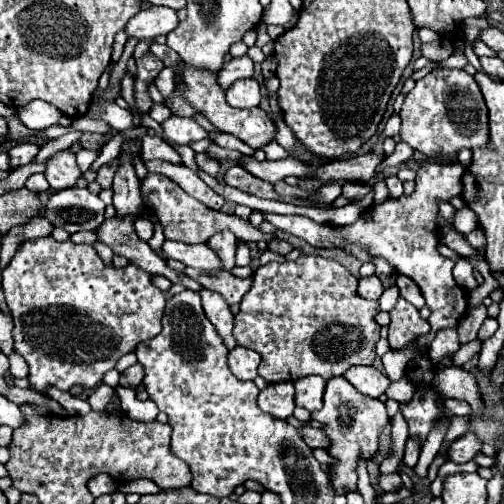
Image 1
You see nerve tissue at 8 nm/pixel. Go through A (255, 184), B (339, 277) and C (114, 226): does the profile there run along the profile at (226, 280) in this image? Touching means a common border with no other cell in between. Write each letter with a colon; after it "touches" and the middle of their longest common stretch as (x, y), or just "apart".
A: apart
B: touches (249, 289)
C: touches (192, 278)

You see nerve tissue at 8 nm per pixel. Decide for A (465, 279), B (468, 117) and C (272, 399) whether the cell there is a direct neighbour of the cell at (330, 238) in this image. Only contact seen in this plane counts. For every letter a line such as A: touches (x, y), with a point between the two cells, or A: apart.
A: touches (453, 275)
B: touches (437, 158)
C: apart

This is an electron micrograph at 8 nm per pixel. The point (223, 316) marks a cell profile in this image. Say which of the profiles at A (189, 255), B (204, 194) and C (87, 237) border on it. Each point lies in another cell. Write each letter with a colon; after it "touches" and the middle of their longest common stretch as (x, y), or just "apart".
A: apart
B: apart
C: apart

